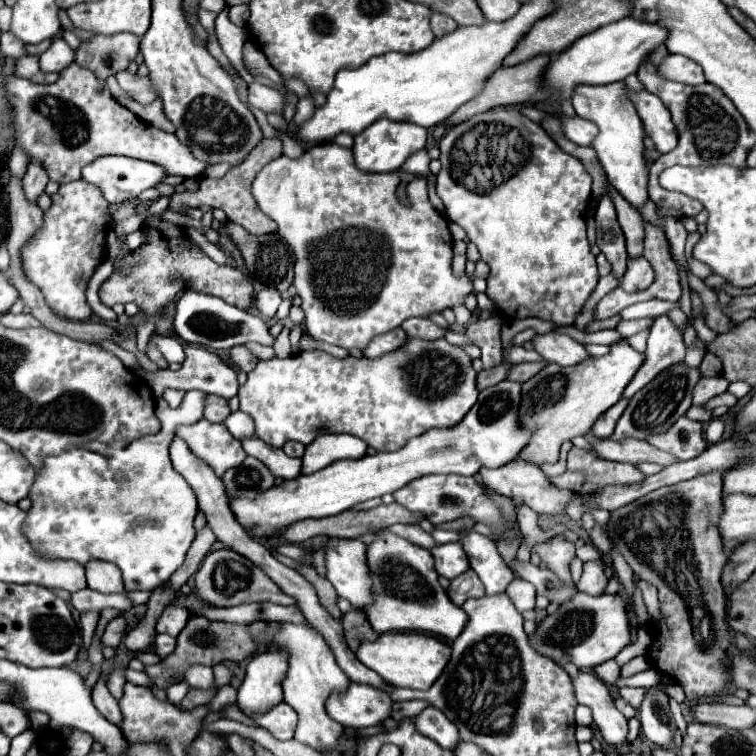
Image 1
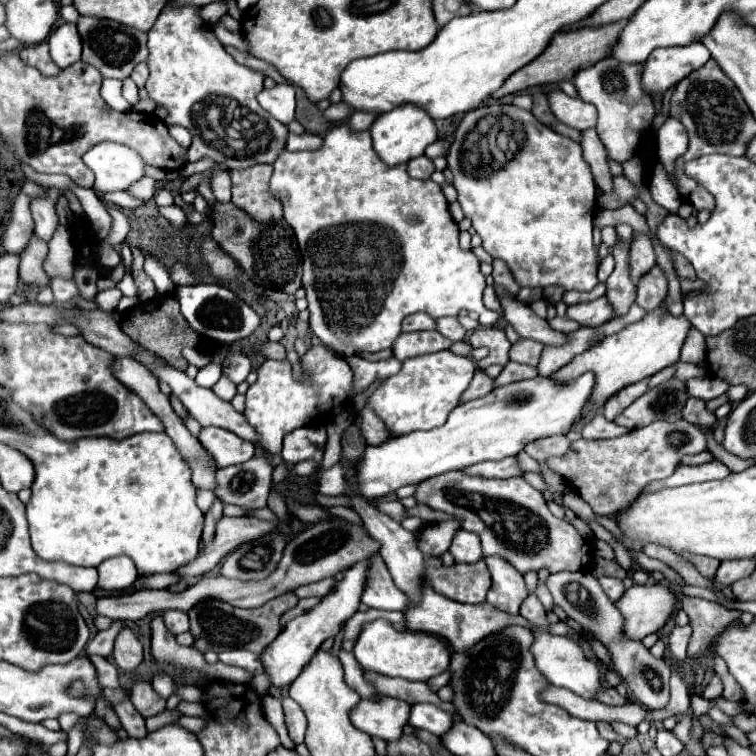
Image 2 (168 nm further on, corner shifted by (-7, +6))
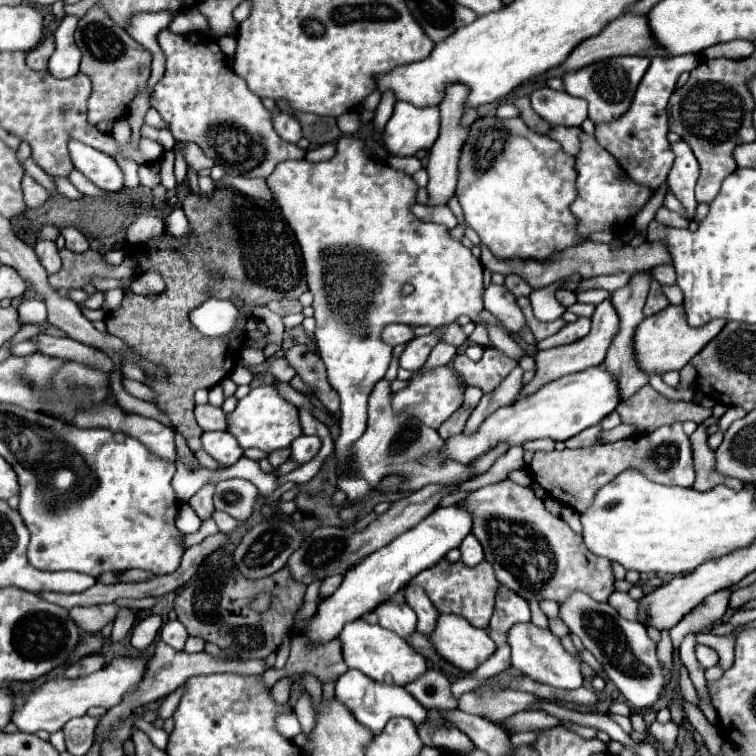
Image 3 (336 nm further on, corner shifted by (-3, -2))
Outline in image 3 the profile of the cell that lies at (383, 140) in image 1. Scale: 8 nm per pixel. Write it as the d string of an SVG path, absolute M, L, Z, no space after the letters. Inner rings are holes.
M397 102L393 116L389 118L381 144L389 156L415 156L419 150L429 150L437 140L439 130L439 108L415 108L409 102Z

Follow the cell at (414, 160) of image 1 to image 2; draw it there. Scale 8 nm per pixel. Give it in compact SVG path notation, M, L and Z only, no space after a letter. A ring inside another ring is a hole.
M427 156L413 158L413 160L407 162L407 166L409 166L409 174L413 178L421 178L421 180L429 180L431 174L435 172L435 166L433 166L433 162Z

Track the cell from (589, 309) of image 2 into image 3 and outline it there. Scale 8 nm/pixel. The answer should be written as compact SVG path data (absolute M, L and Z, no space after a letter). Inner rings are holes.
M577 318L577 322L565 324L557 334L541 340L541 342L537 344L537 348L539 348L539 350L547 350L547 348L555 348L555 346L563 346L563 344L577 342L577 340L581 340L583 336L589 334L589 326L591 326L591 320L589 320L589 318Z

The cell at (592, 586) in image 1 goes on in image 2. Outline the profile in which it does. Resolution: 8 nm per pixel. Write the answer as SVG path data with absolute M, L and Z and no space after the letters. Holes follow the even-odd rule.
M603 576L603 578L599 578L599 584L601 584L601 588L605 590L605 594L607 594L613 602L617 602L617 600L623 596L623 592L625 592L623 582L617 580L617 578L607 578L607 576Z

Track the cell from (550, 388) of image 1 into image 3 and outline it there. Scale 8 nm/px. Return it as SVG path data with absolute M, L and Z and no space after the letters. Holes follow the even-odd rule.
M667 306L661 312L645 318L635 334L633 334L633 356L635 364L645 372L645 374L665 374L669 370L681 370L707 342L711 342L725 322L709 322L709 326L699 326L691 328L685 322L685 314L681 314L681 306Z

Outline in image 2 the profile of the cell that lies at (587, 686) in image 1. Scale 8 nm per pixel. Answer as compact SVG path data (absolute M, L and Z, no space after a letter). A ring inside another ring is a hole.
M529 596L523 606L521 606L521 616L529 622L531 632L533 632L533 644L531 644L531 654L535 658L535 664L539 672L549 680L553 686L567 688L575 694L581 694L583 698L593 698L595 692L601 688L601 672L593 660L589 660L581 648L581 644L575 638L567 636L555 636L547 630L549 620L543 604L537 600L537 596Z

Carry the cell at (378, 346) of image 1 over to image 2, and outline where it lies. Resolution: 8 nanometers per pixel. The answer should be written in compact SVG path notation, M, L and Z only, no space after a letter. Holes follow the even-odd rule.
M437 330L431 332L403 332L399 334L399 338L393 344L393 352L397 360L405 360L405 358L415 358L421 354L429 354L429 352L439 352L439 350L447 350L453 342L445 336L441 336Z

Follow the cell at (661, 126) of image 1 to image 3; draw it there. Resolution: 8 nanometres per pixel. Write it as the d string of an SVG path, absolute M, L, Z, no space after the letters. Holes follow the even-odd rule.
M683 140L671 144L671 152L675 154L675 162L669 170L667 184L669 184L669 190L679 198L679 202L685 206L685 210L693 218L695 206L697 206L695 196L693 196L693 188L697 182L699 166L697 166L697 160L695 160L691 148Z

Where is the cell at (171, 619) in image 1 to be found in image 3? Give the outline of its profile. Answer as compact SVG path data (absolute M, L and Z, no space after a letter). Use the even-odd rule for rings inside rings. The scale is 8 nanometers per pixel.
M169 620L169 622L161 628L159 636L161 636L161 640L163 640L165 644L173 646L175 650L183 650L183 644L185 644L185 640L187 640L189 634L187 634L185 626L183 626L179 620Z

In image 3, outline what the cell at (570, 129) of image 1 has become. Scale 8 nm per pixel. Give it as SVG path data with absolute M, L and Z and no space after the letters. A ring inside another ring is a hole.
M537 88L531 94L533 110L551 126L581 126L587 118L587 102L557 92L551 88Z

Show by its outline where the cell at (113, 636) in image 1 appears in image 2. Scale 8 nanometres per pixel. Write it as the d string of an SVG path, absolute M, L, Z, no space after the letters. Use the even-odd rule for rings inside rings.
M113 622L113 626L109 630L103 630L103 632L97 632L97 636L87 644L85 648L85 654L87 656L103 656L107 658L111 652L113 652L113 642L115 642L115 636L119 634L123 622Z

